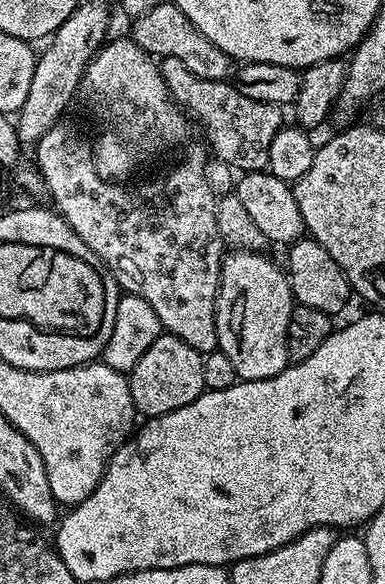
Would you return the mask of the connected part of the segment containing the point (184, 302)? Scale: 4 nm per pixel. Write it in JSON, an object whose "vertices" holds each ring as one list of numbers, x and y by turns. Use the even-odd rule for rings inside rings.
{"vertices":[[68,120,56,122,50,128,35,147,37,153,36,169,41,172,41,180,44,189,49,190,49,194,53,197,52,205,56,207,65,222,79,236,79,240,83,240,83,244,87,244,87,248,91,248,91,252,95,252,95,256,99,256,99,260,103,260,103,264,111,272,111,276,117,281,118,287,124,293,134,294,143,300,147,300,147,304,151,304,151,308,155,308,155,316,159,316,162,327,168,333,179,336,179,340,183,340,187,344,191,344,191,348,195,348,202,356,210,354,213,350,218,349,217,344,217,293,219,292,219,284,221,283,221,264,223,261,223,243,219,236,219,224,215,224,215,212,217,211,218,195,213,194,213,186,209,183,209,178,205,175,205,154,201,150,193,150,189,154,189,158,185,158,166,178,153,178,150,182,141,182,138,186,129,186,133,184,122,184,121,182,109,182,106,178,100,178,97,174,97,159,95,157,95,146,92,141,89,142,72,126]]}

